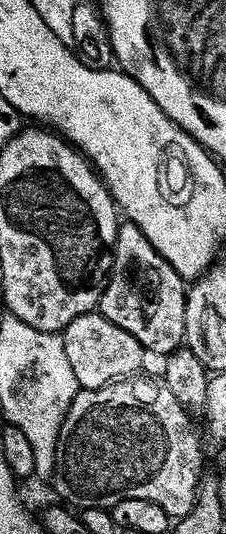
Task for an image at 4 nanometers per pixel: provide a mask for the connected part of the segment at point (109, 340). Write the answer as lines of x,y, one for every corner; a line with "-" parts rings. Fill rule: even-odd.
101,313
77,316
77,320
62,330
61,337
65,357
69,359
69,368
73,368
76,382
84,390
96,390
111,382
118,382
120,378
132,377
144,369
145,351
142,344
133,340
125,328
117,328
113,320

